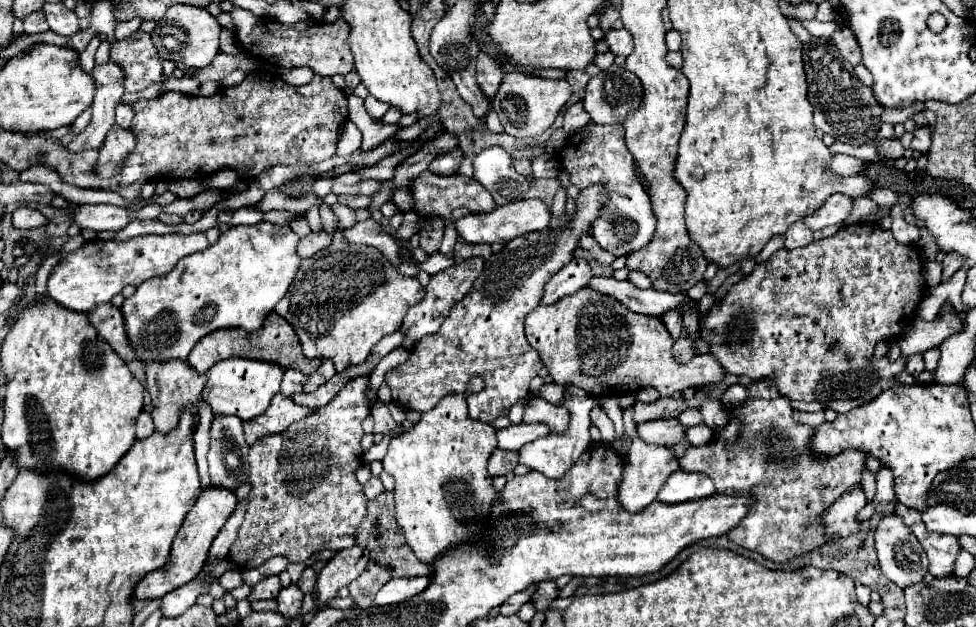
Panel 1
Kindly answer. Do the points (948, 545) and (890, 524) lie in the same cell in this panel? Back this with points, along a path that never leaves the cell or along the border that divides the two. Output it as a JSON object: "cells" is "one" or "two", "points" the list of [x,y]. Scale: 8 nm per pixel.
{"cells":"two","points":[[891,511],[903,518],[903,521],[911,528],[911,533],[920,541],[928,557],[929,572]]}

